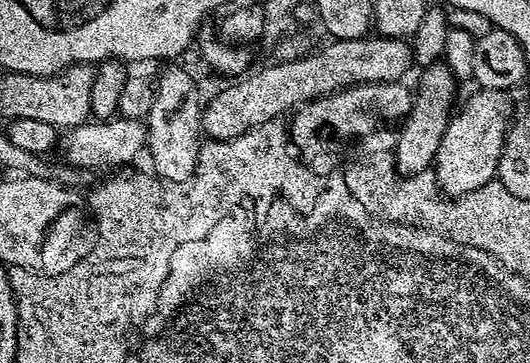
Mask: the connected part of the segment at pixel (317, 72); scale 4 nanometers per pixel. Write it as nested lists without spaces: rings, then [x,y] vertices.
[[[371,35],[363,38],[333,39],[329,43],[316,54],[310,52],[300,58],[275,61],[273,65],[263,67],[259,71],[254,70],[239,80],[230,82],[233,84],[221,90],[210,103],[208,100],[204,106],[202,112],[204,134],[216,142],[225,142],[245,135],[248,131],[266,126],[265,123],[277,118],[285,111],[287,113],[294,110],[302,103],[308,103],[325,95],[333,95],[343,88],[353,87],[355,84],[400,82],[406,78],[407,71],[412,69],[414,64],[412,46],[403,39]]]

